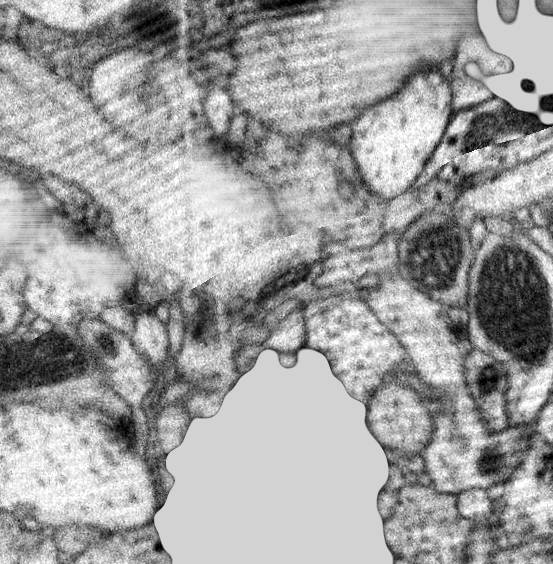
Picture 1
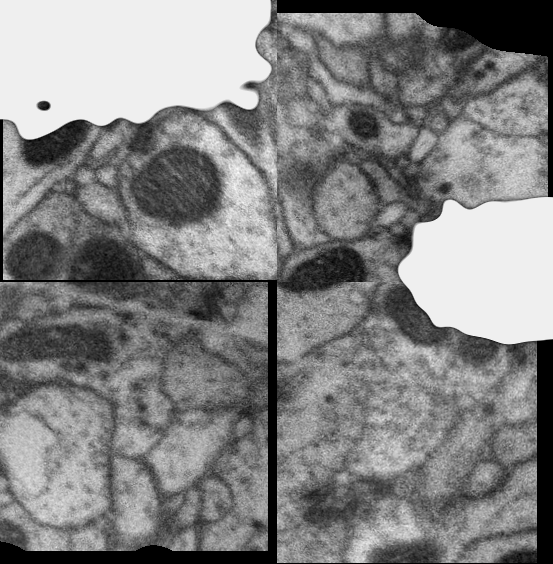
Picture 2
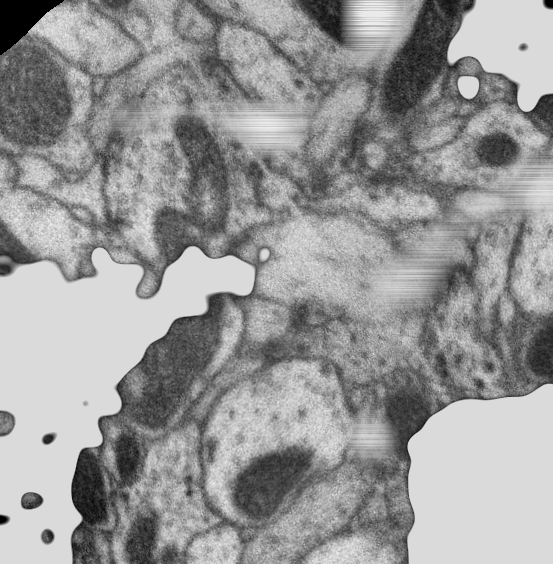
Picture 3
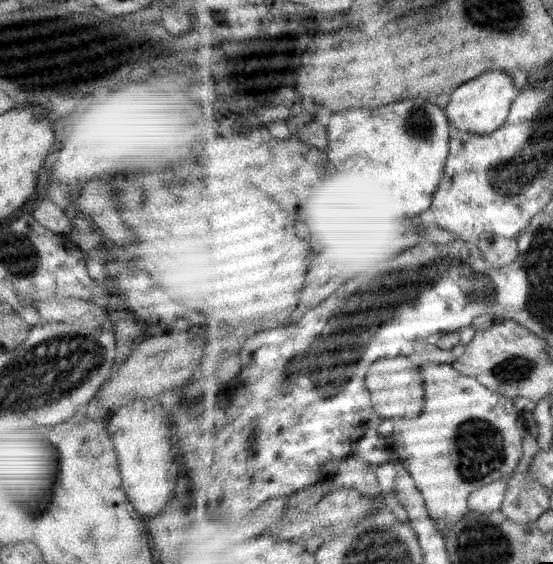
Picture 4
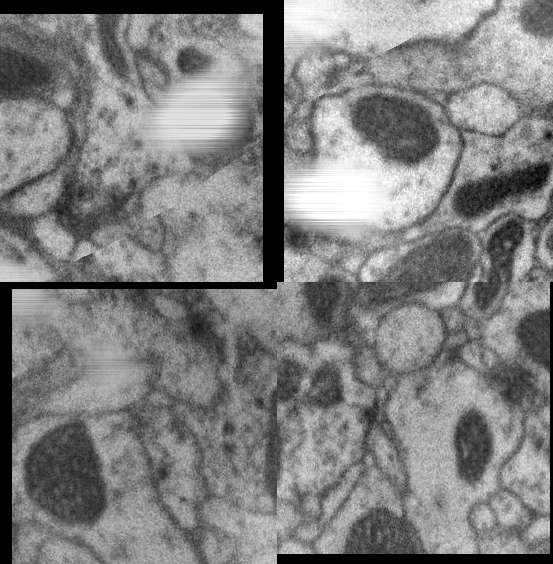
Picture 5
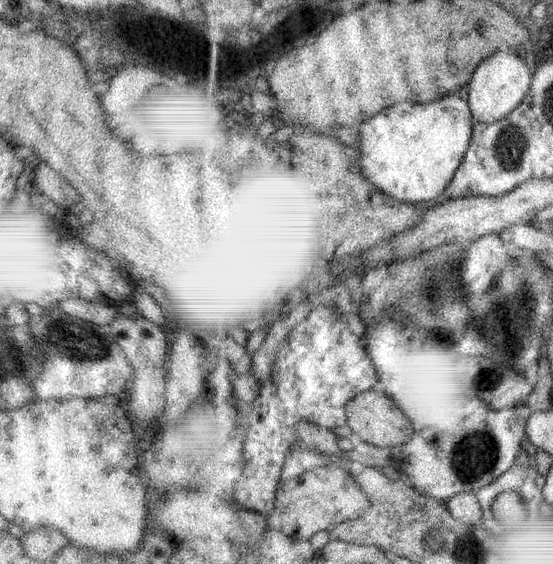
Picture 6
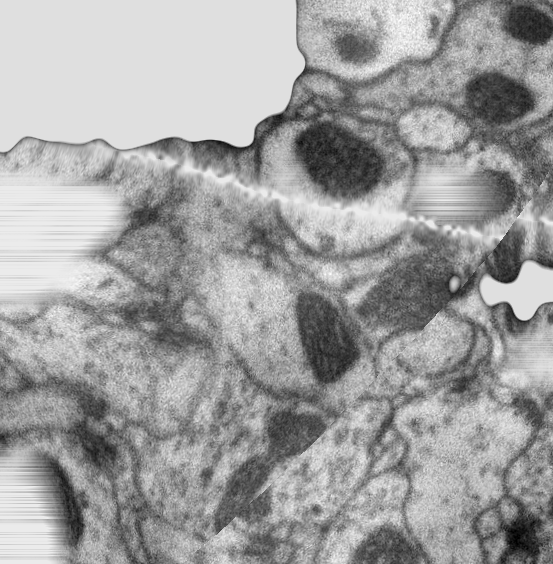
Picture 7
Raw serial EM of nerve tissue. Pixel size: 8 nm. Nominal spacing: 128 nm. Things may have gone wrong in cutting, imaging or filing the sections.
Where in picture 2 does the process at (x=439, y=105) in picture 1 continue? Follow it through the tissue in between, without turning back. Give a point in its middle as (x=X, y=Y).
(x=204, y=207)

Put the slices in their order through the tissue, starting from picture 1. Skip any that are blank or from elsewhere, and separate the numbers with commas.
1, 6, 4, 3, 5, 7, 2

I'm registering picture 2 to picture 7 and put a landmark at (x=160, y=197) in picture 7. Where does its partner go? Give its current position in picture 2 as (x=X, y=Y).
(x=136, y=358)

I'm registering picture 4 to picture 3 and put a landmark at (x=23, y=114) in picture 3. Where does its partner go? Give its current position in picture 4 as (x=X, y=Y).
(x=393, y=556)

